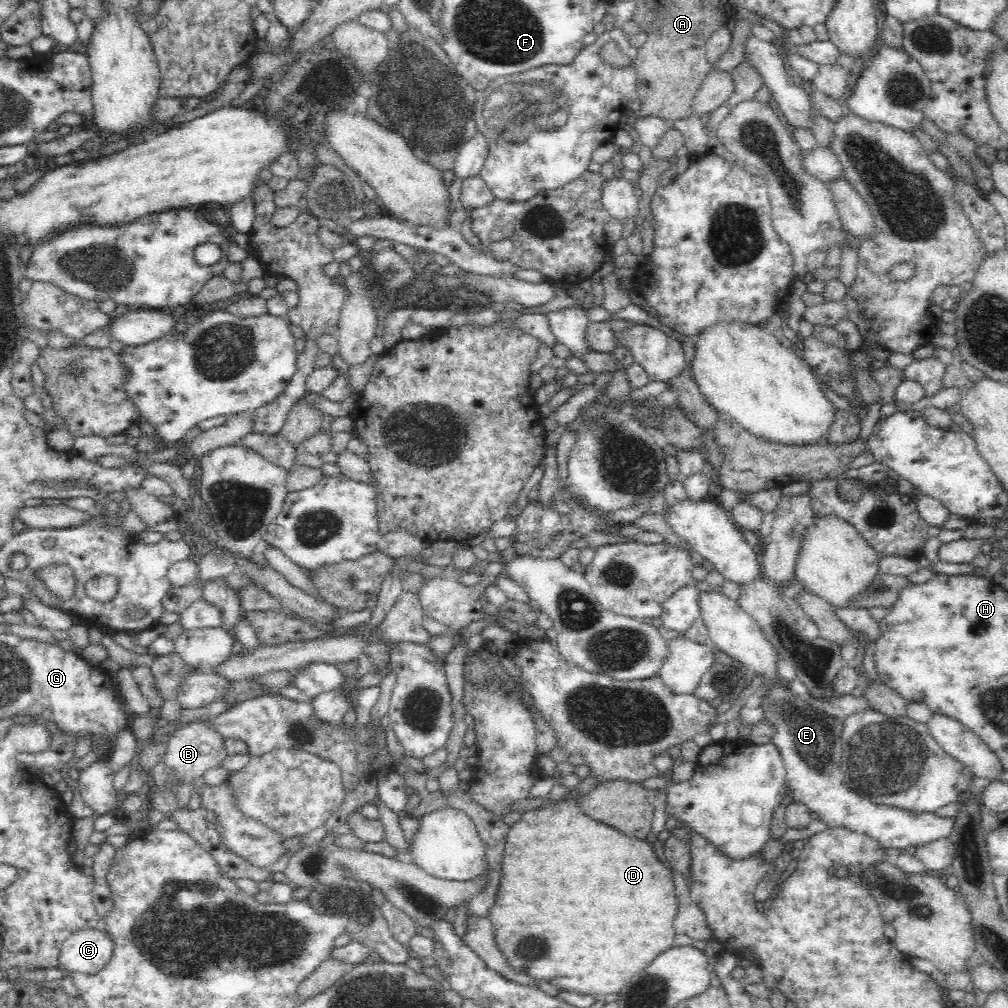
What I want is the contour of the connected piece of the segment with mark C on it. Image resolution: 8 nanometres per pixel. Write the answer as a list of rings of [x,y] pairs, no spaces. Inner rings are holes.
[[[100,925],[80,928],[62,944],[58,968],[71,972],[100,972],[114,955],[117,942]]]

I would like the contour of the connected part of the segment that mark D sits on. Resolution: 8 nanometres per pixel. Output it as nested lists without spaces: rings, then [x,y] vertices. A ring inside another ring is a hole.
[[[591,776],[580,779],[579,783],[571,788],[561,800],[551,802],[551,804],[538,805],[523,812],[520,820],[508,829],[503,854],[504,862],[502,862],[502,878],[500,878],[496,898],[488,910],[487,918],[492,923],[492,929],[494,929],[494,943],[502,953],[506,965],[515,974],[526,974],[528,977],[544,980],[555,988],[566,992],[603,997],[607,994],[617,993],[624,984],[630,982],[630,978],[636,972],[646,970],[646,966],[654,960],[658,952],[665,952],[673,947],[677,935],[673,928],[673,922],[676,918],[678,902],[676,901],[672,871],[662,861],[659,861],[649,842],[628,838],[624,834],[620,834],[616,828],[602,824],[602,822],[596,822],[590,816],[580,812],[578,798],[586,796],[596,784],[598,784],[597,780]]]

